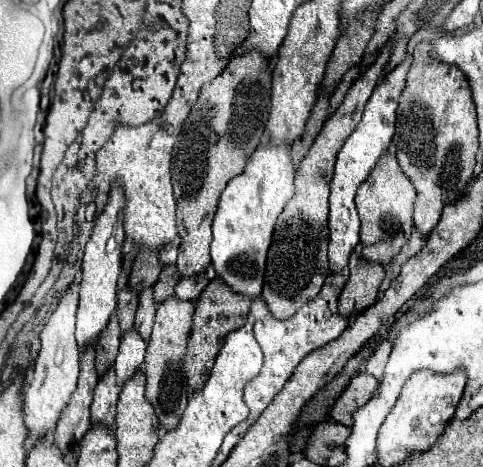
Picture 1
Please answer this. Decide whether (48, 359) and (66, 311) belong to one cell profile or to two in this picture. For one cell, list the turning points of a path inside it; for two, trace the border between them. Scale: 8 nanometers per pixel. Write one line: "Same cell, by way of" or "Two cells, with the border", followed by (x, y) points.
Same cell, by way of (51, 355)

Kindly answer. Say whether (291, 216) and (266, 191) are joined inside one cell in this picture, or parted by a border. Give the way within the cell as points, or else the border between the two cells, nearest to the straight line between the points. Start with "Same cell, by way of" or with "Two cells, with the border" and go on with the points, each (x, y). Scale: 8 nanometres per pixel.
Two cells, with the border (262, 290), (266, 274), (267, 256), (278, 217), (286, 208), (288, 201), (292, 200), (295, 193), (294, 179), (296, 169)

